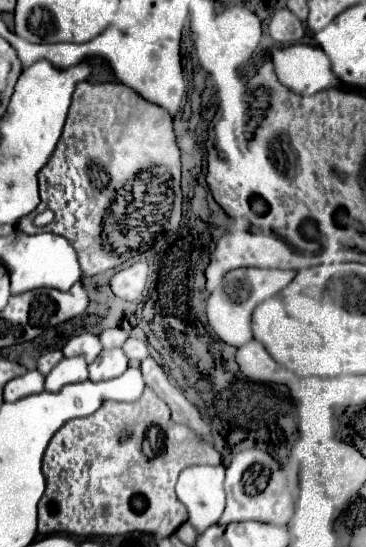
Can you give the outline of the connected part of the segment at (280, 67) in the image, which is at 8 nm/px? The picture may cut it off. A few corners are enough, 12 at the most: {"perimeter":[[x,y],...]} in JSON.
{"perimeter":[[318,46],[274,48],[280,84],[300,96],[340,86]]}

